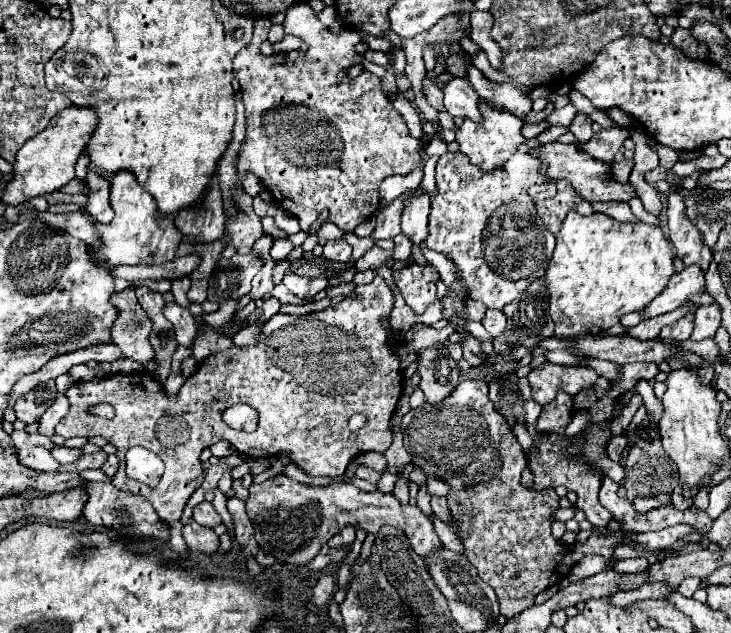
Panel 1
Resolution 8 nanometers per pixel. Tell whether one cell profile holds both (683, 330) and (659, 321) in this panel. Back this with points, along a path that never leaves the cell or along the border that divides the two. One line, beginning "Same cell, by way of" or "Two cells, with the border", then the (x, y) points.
Two cells, with the border (659, 339), (661, 329), (663, 329), (664, 326), (672, 325), (674, 322), (677, 322), (680, 318), (683, 318), (687, 313), (695, 313)

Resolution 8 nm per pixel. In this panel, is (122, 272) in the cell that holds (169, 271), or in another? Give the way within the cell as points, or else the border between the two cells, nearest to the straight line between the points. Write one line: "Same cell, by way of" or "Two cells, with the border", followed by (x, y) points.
Same cell, by way of (145, 272)

